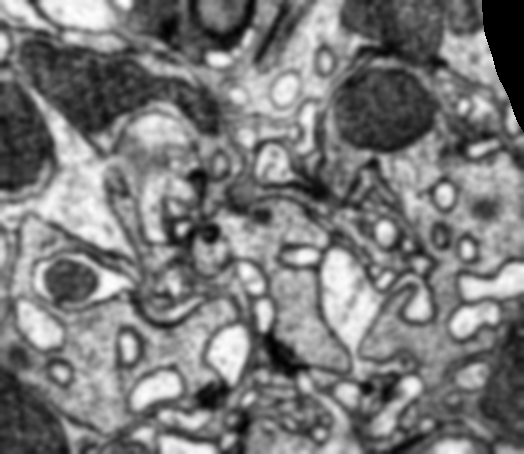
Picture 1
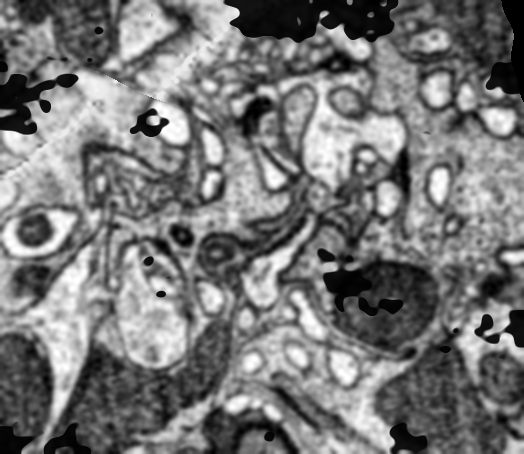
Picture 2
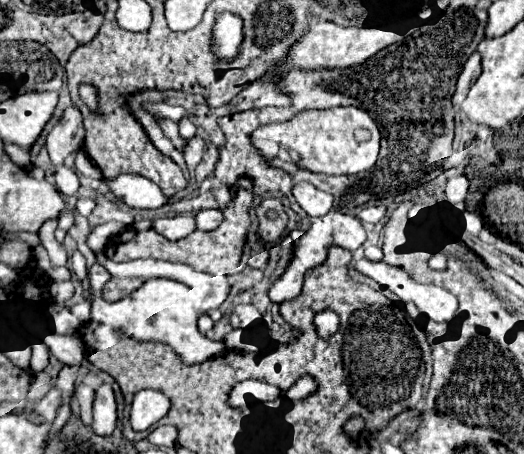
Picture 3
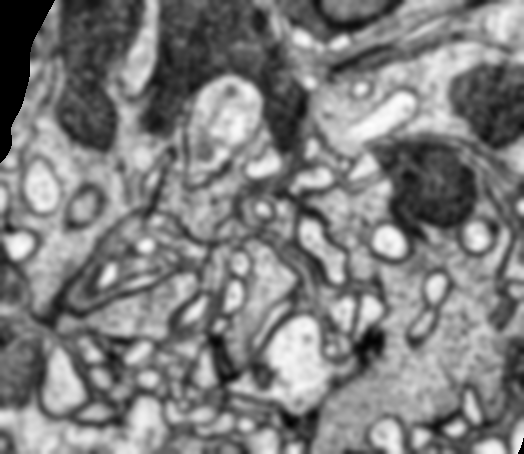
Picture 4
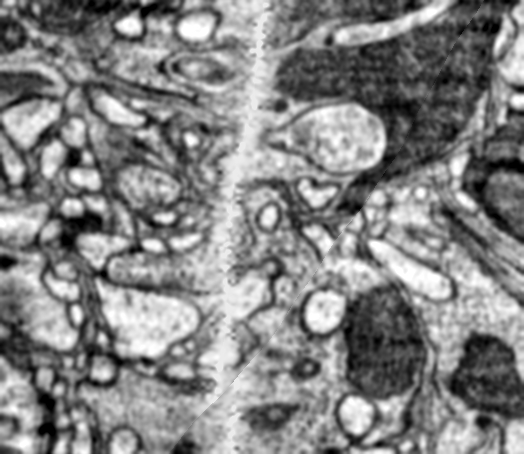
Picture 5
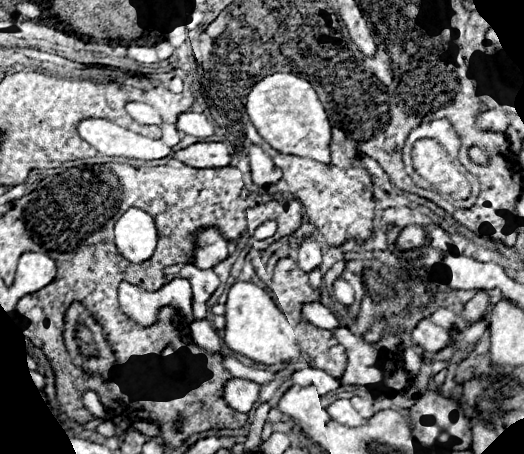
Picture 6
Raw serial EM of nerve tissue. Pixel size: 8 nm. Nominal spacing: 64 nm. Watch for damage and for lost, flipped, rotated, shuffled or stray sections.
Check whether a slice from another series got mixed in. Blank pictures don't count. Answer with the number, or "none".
none

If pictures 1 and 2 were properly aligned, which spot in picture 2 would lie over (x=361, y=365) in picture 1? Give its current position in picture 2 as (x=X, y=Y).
(x=324, y=82)

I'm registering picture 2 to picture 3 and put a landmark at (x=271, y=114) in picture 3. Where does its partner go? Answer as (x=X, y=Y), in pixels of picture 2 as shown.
(x=117, y=268)

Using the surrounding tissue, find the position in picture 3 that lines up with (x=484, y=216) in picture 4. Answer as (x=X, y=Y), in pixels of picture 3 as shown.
(x=377, y=427)

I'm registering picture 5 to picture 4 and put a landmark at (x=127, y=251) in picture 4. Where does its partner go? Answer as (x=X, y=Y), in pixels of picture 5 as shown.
(x=175, y=128)

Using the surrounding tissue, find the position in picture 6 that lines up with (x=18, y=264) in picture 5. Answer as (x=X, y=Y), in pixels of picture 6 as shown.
(x=398, y=438)

